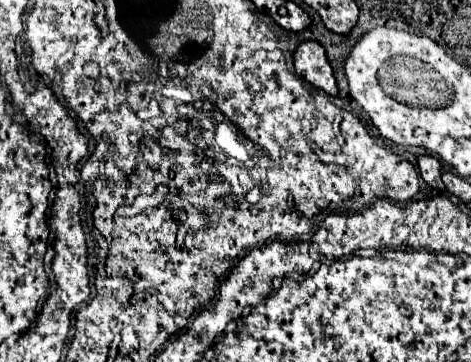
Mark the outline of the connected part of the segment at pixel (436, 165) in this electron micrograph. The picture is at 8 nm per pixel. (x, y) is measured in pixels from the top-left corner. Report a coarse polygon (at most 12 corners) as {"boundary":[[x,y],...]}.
{"boundary":[[418,156],[422,180],[444,190],[440,180],[442,166],[434,156]]}

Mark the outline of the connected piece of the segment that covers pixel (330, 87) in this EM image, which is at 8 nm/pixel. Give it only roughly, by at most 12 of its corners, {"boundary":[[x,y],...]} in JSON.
{"boundary":[[308,40],[294,50],[300,78],[338,94],[324,48]]}

